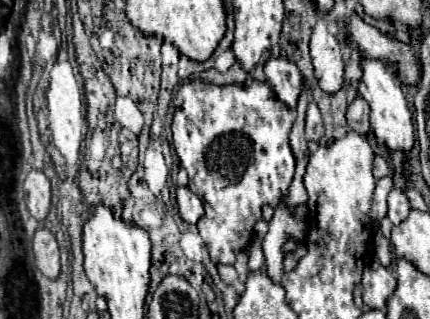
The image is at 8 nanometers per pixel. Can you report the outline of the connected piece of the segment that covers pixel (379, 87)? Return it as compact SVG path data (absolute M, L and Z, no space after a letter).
M366 59L360 61L362 79L358 81L358 95L370 105L370 125L374 129L376 141L384 143L390 149L404 149L410 151L414 145L414 127L406 97L402 93L402 81L390 71L390 67L380 59Z

